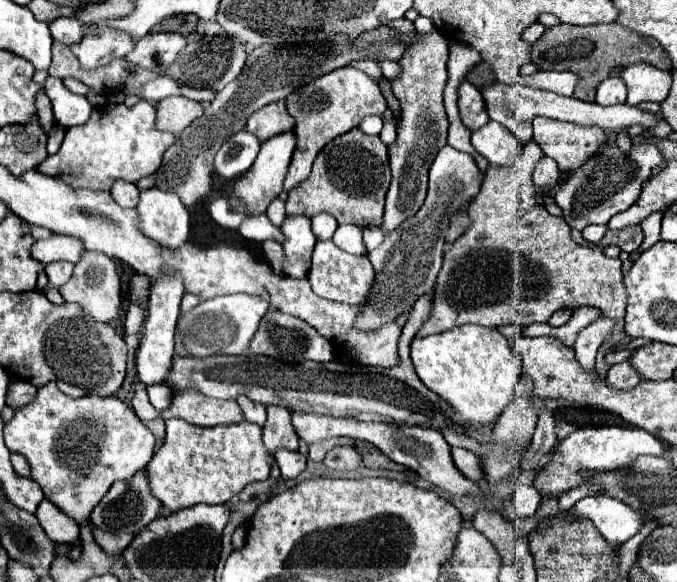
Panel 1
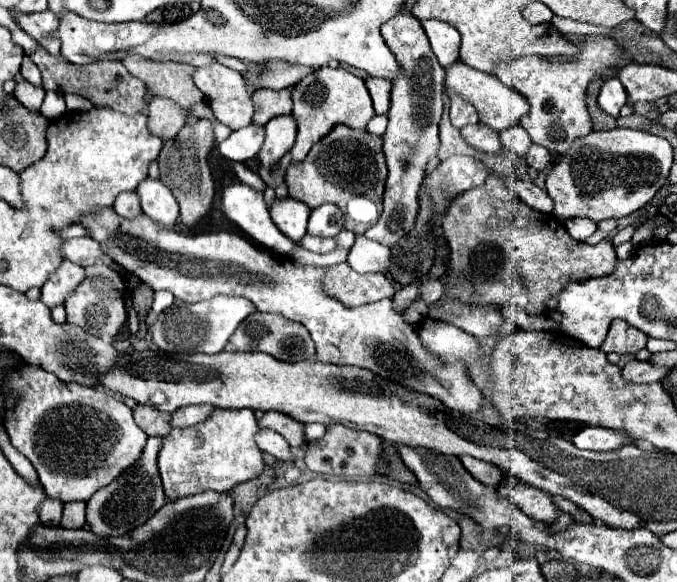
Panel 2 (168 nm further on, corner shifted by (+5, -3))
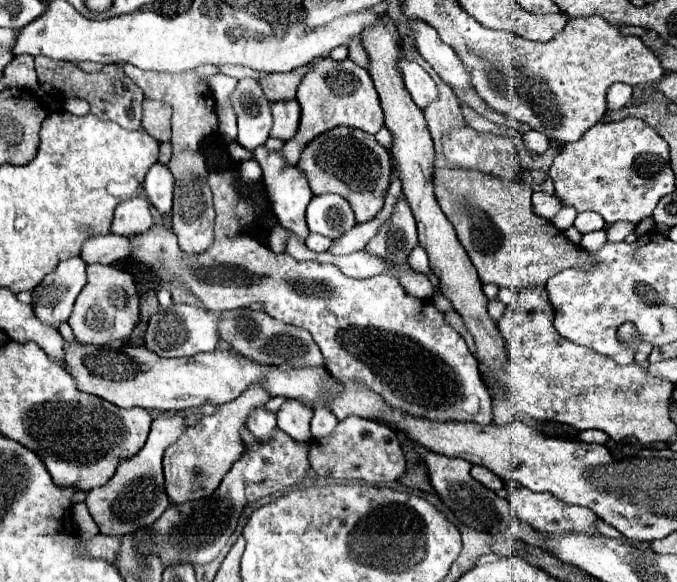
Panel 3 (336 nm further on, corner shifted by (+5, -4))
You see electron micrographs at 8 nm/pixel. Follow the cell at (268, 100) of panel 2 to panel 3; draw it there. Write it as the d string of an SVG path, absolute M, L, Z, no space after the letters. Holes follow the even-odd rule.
M312 64L296 68L292 72L282 72L282 74L266 74L260 80L260 86L264 88L264 94L268 96L270 102L276 100L292 100L296 96L296 88L302 82L304 74L312 68Z

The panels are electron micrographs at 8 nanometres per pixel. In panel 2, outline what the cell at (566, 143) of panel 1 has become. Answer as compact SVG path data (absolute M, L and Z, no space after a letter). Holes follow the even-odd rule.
M590 35L584 43L578 45L578 53L572 63L558 65L546 63L542 57L530 55L512 61L500 63L494 75L508 87L524 93L530 101L530 111L520 119L520 125L528 131L534 143L546 147L552 155L564 155L570 145L592 133L592 121L586 109L586 87L594 79L594 75L602 75L610 67L624 67L628 61L622 55L622 49L610 37Z

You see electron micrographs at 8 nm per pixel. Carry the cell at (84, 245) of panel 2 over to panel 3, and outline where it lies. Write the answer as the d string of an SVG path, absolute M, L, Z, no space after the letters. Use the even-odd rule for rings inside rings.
M106 234L106 236L94 236L92 240L86 240L80 256L88 264L94 264L94 262L114 264L118 260L128 258L132 254L132 248L134 246L126 236Z

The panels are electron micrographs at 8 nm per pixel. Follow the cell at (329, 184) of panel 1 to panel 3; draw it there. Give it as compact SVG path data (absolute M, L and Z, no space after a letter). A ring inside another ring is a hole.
M338 126L320 134L304 148L298 168L306 172L314 194L334 192L344 196L350 202L356 220L368 222L372 220L372 216L376 216L376 212L380 212L384 204L386 188L390 184L392 160L390 154L376 142L372 134L348 126Z

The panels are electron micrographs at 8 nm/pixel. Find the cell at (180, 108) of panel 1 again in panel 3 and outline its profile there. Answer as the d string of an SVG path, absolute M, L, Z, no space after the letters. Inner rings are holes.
M148 98L144 100L142 128L158 142L170 140L170 116L172 116L172 108L168 104L158 100L148 100Z

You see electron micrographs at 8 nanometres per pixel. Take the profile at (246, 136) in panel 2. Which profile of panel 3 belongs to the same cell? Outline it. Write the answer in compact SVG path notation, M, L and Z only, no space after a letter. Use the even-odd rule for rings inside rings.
M244 78L238 82L232 92L232 108L238 118L238 144L252 152L268 140L272 128L270 102L258 80Z

